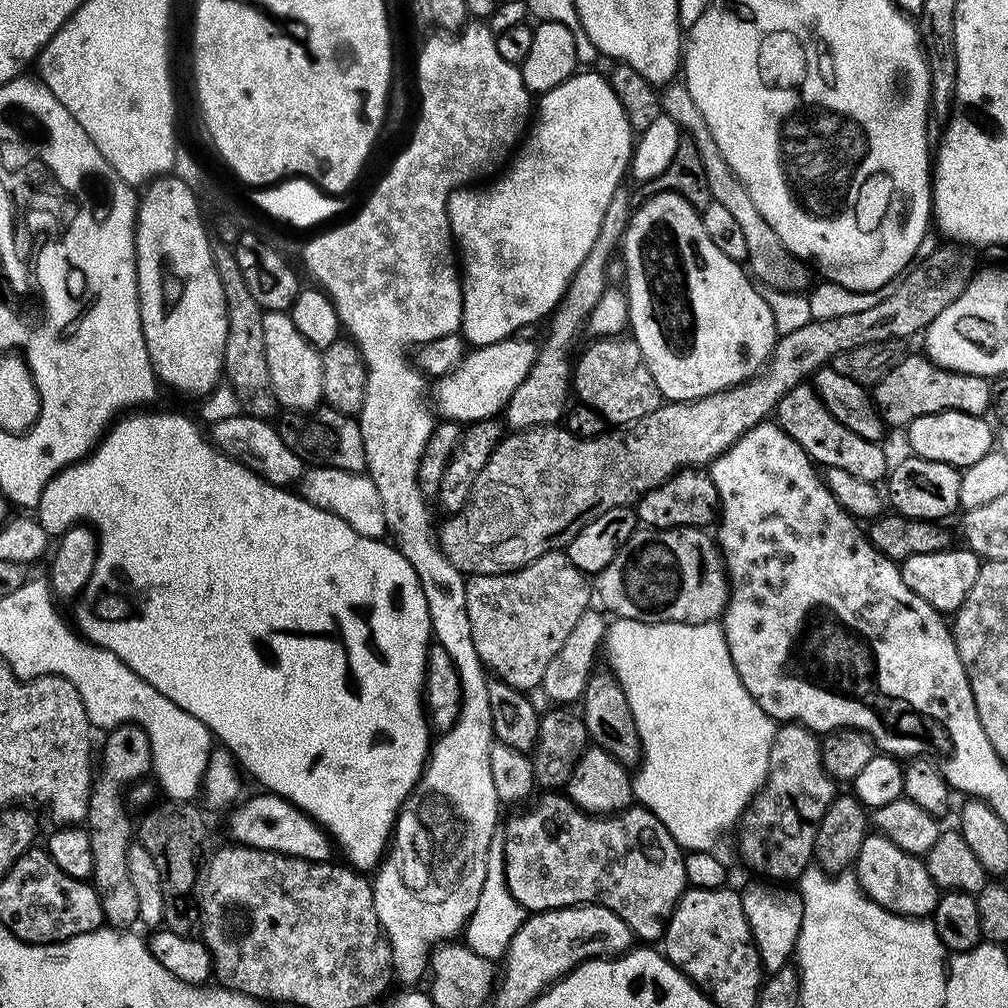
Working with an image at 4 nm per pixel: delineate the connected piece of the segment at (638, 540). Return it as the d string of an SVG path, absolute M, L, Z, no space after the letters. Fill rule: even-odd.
M637 527L634 534L614 554L614 562L606 570L595 573L594 592L613 617L637 620L647 624L711 624L719 621L728 606L730 581L717 541L699 528Z

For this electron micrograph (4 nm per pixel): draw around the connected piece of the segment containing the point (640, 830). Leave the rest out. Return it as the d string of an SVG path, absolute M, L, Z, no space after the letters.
M548 790L540 795L531 801L532 808L510 817L502 824L506 886L523 906L525 913L549 912L575 904L597 904L606 906L606 910L614 910L614 914L618 914L618 918L630 926L637 941L659 941L677 902L689 887L684 865L685 853L670 830L666 830L655 814L643 806L625 808L615 816L591 816L576 807L567 794Z

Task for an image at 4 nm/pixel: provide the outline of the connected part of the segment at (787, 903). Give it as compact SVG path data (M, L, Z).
M757 880L741 887L743 913L746 914L747 924L751 928L756 949L759 952L760 964L765 973L771 974L789 965L795 955L798 934L801 932L804 917L804 900L799 891L782 890L781 885Z

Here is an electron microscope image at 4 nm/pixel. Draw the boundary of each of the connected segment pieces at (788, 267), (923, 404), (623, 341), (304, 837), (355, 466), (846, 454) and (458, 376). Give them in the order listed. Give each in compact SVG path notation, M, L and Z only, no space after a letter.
M683 82L663 85L660 92L662 112L676 122L686 133L687 139L696 145L702 158L702 170L706 170L706 182L710 185L712 203L723 206L737 220L746 241L746 268L757 281L765 283L774 290L807 293L813 287L814 279L808 273L809 265L797 258L778 238L774 226L762 218L758 206L754 206L754 198L750 198L750 190L730 170L730 162L722 158L722 150L718 150L718 142L714 142L714 134L710 134L710 126L706 126L706 118L702 118L702 110L698 110L698 102L690 98L688 85Z
M905 355L874 385L874 399L876 409L885 425L900 424L906 426L914 422L914 418L922 418L926 414L938 414L939 412L961 412L971 416L984 416L992 407L992 385L989 377L975 376L974 374L962 374L951 372L945 368L939 368L936 363L928 359L927 355Z
M631 335L601 336L591 342L593 344L574 360L571 387L579 403L598 410L604 421L612 426L632 424L660 407L662 397L658 386L650 374L642 350Z
M260 795L264 796L252 796L248 801L245 799L231 809L232 817L228 820L228 832L235 843L303 860L328 862L333 859L332 837L324 831L324 827L317 820L311 820L302 809L280 796Z
M317 406L311 410L284 410L279 413L278 427L282 442L286 442L286 446L302 458L312 459L312 462L326 468L351 472L367 469L366 446L362 442L360 422L355 415L327 406Z
M811 383L794 386L794 390L783 396L776 407L774 420L786 434L790 434L790 438L794 438L794 442L798 442L798 446L802 446L802 450L806 450L812 461L825 469L841 468L854 478L862 478L871 484L883 481L889 475L890 463L887 454L880 449L881 445L854 434L854 430L846 430L846 426L826 410Z
M511 338L473 347L453 372L435 381L435 411L445 421L455 422L461 426L499 417L507 409L508 400L514 394L514 390L522 386L522 378L530 374L530 366L534 366L536 349L535 343Z

